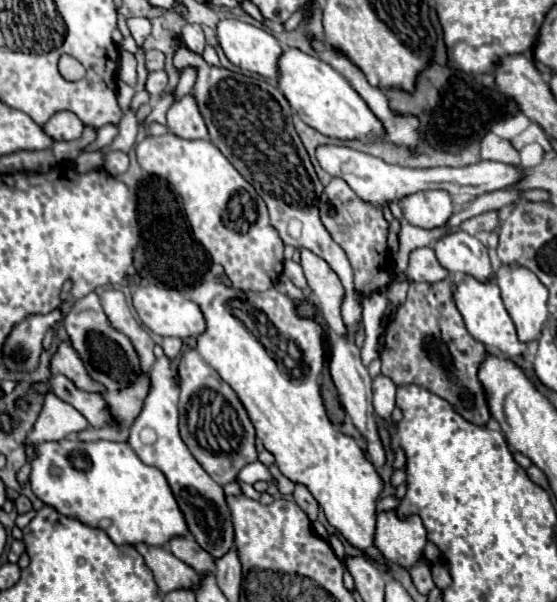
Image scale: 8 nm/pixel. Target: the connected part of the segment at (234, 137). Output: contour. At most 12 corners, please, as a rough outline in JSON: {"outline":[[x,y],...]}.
{"outline":[[210,66],[192,96],[210,142],[252,182],[284,244],[340,276],[362,318],[344,250],[318,216],[322,184],[280,90]]}

